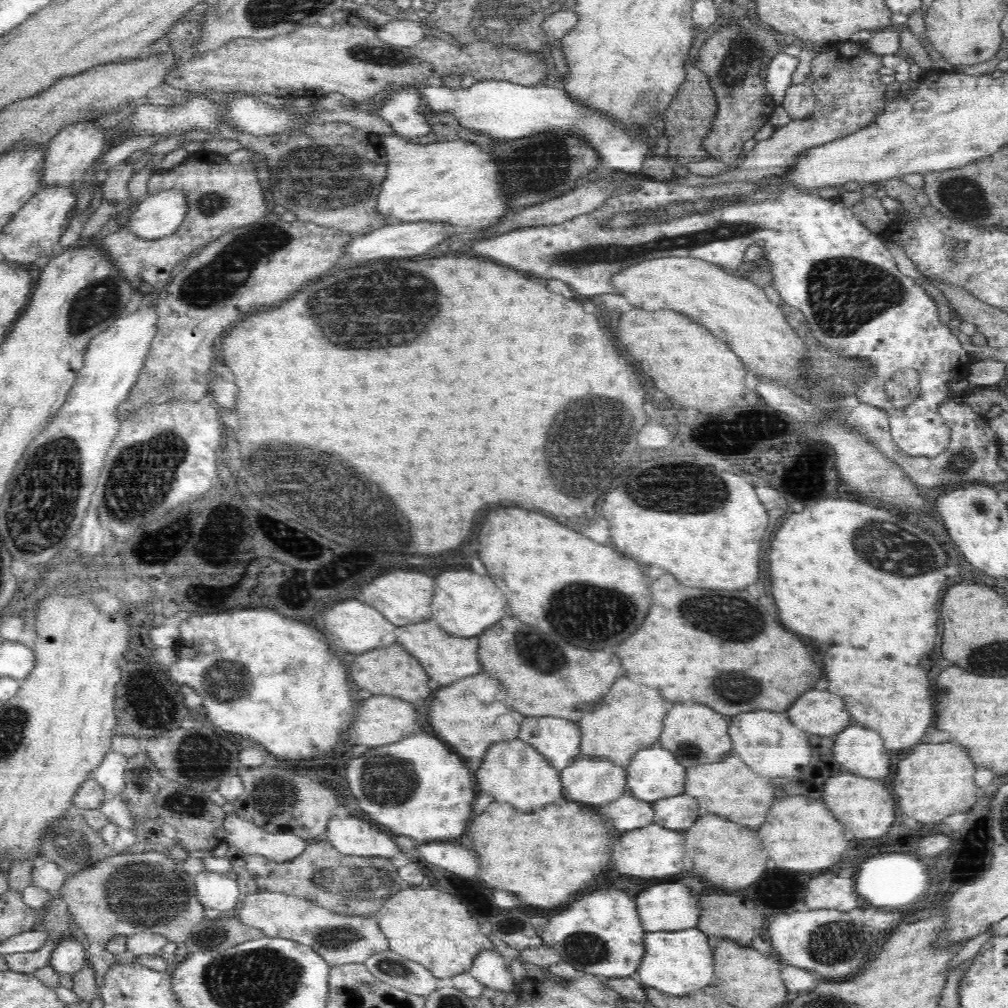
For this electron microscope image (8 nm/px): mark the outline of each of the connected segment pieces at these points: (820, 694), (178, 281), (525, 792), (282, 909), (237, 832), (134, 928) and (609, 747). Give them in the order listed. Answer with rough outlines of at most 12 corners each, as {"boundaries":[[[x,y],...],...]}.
{"boundaries":[[[804,692],[786,712],[812,738],[831,740],[852,722],[844,701]],[[238,227],[190,256],[119,417],[209,398],[214,340],[294,296],[352,236]],[[520,739],[490,746],[482,793],[524,812],[562,796],[559,771]],[[260,887],[235,917],[328,964],[389,948],[377,920]],[[234,812],[224,841],[246,855],[277,863],[300,856],[309,843],[268,832]],[[128,851],[68,874],[61,898],[90,943],[110,938],[185,942],[205,920],[174,858]],[[618,678],[577,723],[581,756],[627,767],[672,705]]]}

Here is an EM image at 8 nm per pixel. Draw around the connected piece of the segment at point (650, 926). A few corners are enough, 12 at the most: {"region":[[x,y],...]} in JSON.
{"region":[[658,884],[636,898],[646,932],[698,924],[684,884]]}

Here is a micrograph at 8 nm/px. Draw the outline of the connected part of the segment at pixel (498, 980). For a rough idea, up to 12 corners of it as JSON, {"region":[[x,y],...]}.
{"region":[[483,950],[469,973],[488,988],[512,992],[516,980],[499,952]]}

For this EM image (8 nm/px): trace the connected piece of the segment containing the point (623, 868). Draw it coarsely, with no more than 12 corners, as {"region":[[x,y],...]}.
{"region":[[652,823],[612,846],[618,872],[682,872],[682,830]]}

